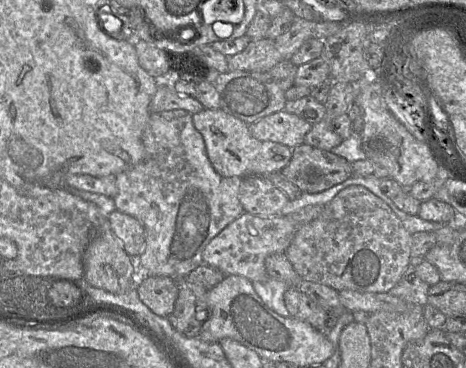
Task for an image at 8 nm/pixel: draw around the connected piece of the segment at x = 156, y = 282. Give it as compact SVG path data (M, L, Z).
M147 276L136 288L139 299L153 313L168 317L174 311L178 297L176 279L166 276Z

